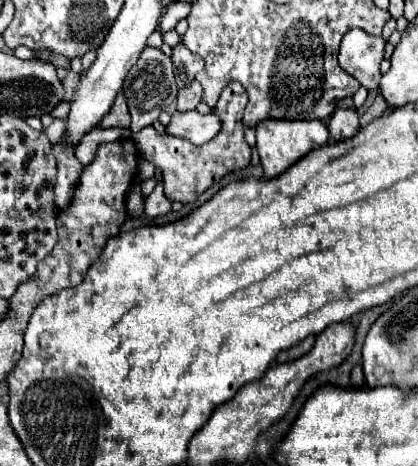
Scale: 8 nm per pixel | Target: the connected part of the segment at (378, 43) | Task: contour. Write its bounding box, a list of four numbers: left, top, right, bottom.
[338,28,386,90]

